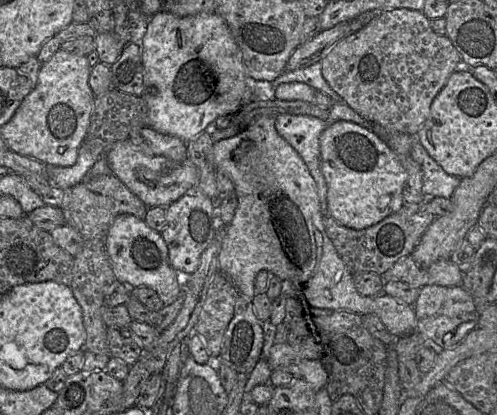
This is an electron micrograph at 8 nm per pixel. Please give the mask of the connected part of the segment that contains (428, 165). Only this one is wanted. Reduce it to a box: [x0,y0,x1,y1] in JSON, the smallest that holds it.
[411,137,462,199]

